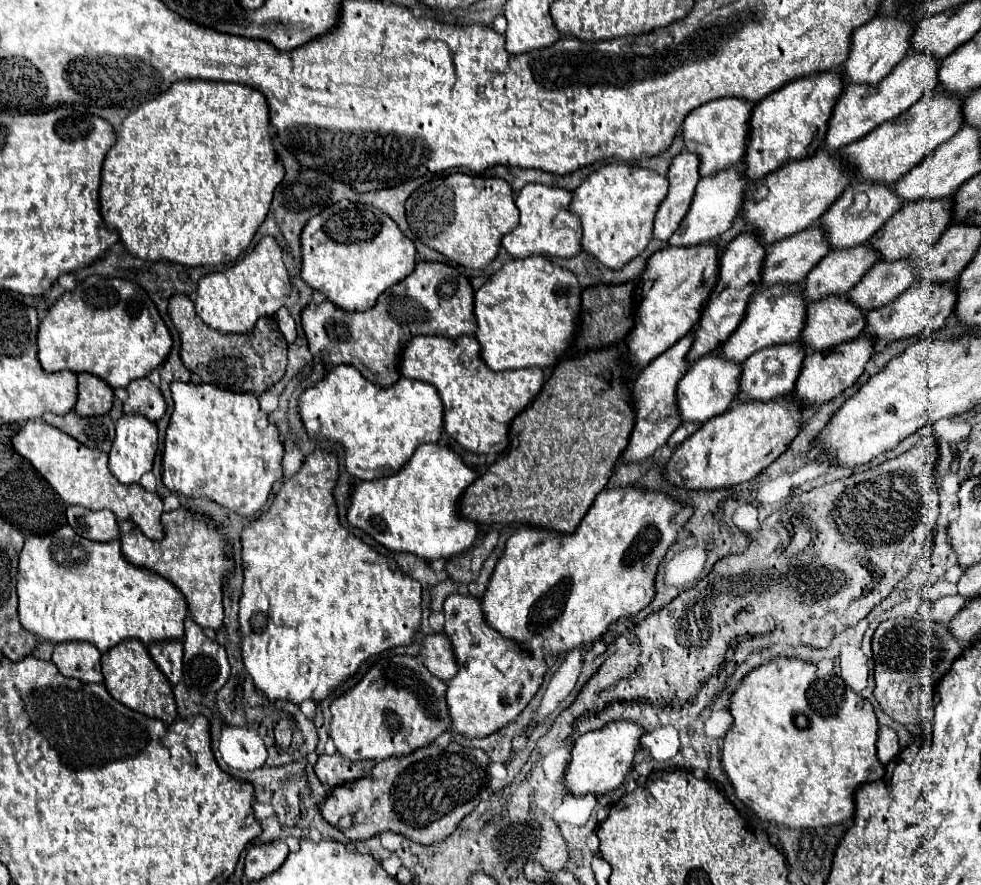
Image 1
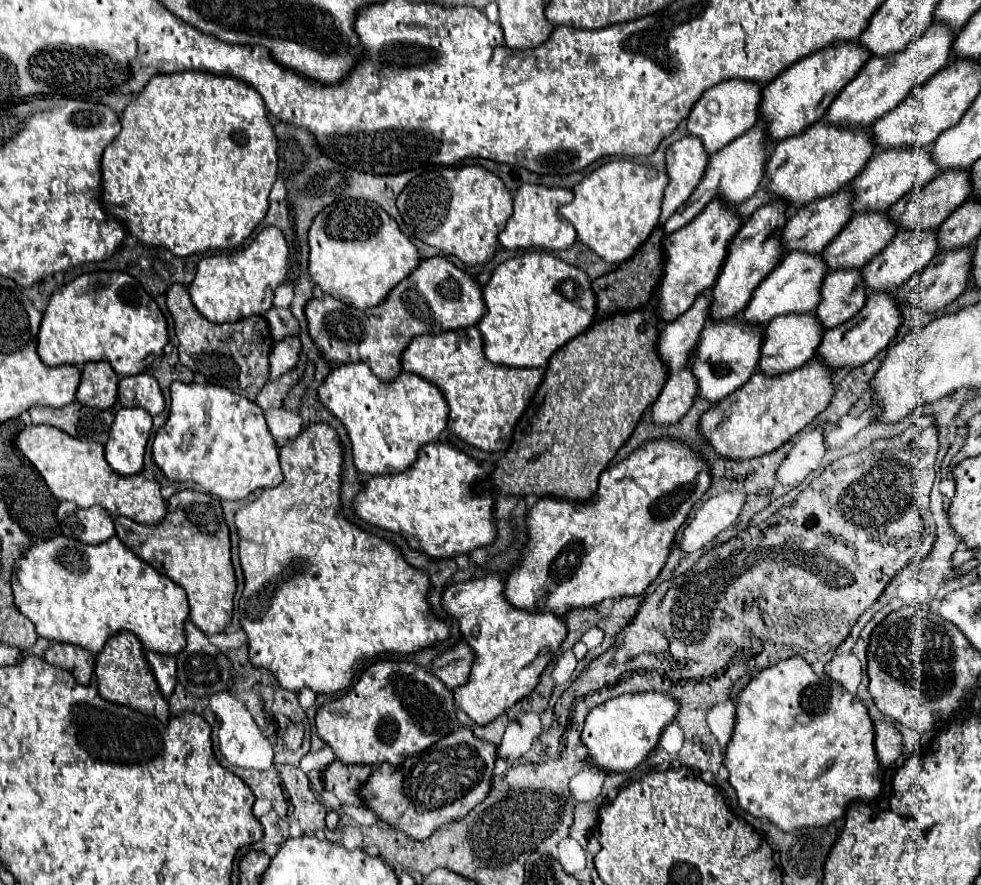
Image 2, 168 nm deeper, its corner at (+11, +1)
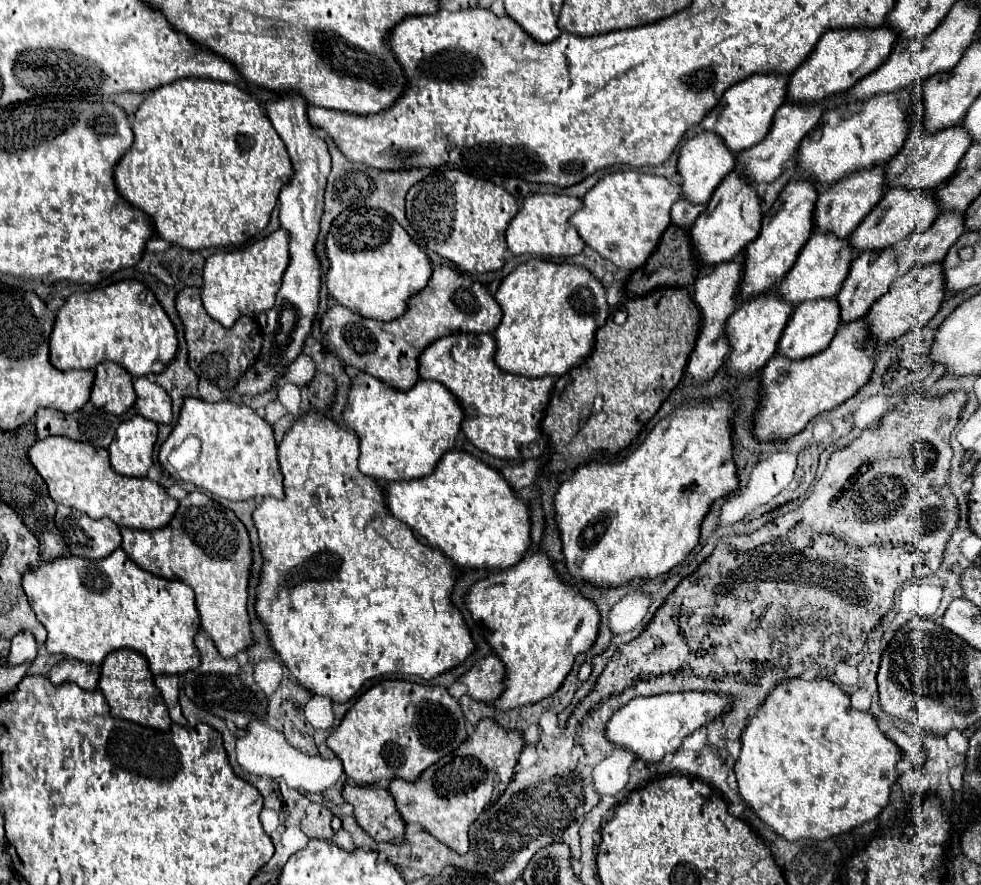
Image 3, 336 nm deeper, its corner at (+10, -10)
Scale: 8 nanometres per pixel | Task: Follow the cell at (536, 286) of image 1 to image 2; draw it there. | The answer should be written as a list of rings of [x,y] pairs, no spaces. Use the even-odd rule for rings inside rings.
[[[541,249],[501,263],[483,287],[483,299],[487,313],[477,327],[483,335],[485,357],[507,367],[545,369],[551,355],[581,335],[597,313],[589,275]]]

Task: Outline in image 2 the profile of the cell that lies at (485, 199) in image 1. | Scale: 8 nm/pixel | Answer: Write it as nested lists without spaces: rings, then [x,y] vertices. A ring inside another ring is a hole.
[[[479,165],[425,171],[413,177],[397,197],[397,209],[409,231],[445,255],[455,255],[465,265],[483,265],[493,259],[497,235],[511,217],[511,205],[513,197],[503,181]]]

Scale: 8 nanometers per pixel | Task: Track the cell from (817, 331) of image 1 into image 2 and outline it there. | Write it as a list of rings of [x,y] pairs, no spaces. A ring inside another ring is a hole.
[[[843,269],[841,273],[829,273],[823,281],[823,297],[821,297],[821,303],[815,315],[821,319],[825,329],[831,329],[831,327],[837,327],[849,321],[857,311],[861,311],[865,305],[865,299],[867,295],[865,295],[865,283],[861,277],[861,269]]]

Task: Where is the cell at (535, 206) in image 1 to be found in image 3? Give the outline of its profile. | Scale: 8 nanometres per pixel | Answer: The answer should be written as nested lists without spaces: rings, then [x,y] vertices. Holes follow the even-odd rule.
[[[532,194],[524,200],[518,214],[510,220],[506,230],[506,244],[514,256],[532,254],[538,258],[560,258],[560,256],[574,256],[582,252],[584,240],[578,232],[568,224],[568,218],[582,208],[582,200],[574,196],[560,196],[560,194]]]

